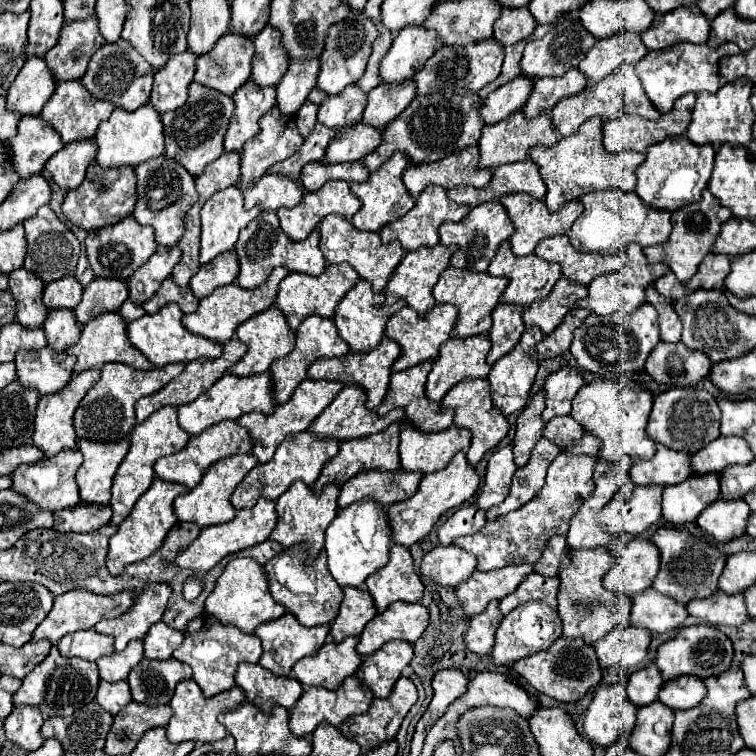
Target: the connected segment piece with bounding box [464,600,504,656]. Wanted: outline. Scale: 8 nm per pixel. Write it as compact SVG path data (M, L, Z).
M492 600L482 614L478 614L470 620L470 628L468 628L466 638L464 638L470 652L476 652L480 656L486 656L492 652L498 620L504 618L498 604L500 604L498 600Z

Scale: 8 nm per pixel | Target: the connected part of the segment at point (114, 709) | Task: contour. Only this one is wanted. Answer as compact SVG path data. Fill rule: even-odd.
M104 680L100 682L96 702L112 716L116 716L120 712L120 708L126 706L130 700L132 700L132 696L130 696L128 682L114 682L114 684L104 682Z

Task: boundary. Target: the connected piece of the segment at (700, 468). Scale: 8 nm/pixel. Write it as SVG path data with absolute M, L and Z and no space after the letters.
M720 436L718 440L712 440L706 448L702 448L692 458L692 468L696 474L708 474L708 472L720 472L722 468L730 464L750 464L754 460L754 454L746 440L738 436Z

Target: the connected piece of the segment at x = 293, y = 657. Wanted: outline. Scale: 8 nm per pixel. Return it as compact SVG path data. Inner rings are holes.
M284 614L280 618L276 618L276 620L270 620L270 622L258 626L254 630L254 634L262 640L262 648L264 648L264 654L262 654L262 658L260 658L258 664L262 664L264 668L268 668L270 672L274 672L278 676L288 676L290 670L292 670L292 666L300 658L310 656L310 654L314 654L314 652L320 650L320 646L326 642L328 632L330 632L328 626L314 626L314 628L302 626L296 620L296 616L292 616L292 614Z

